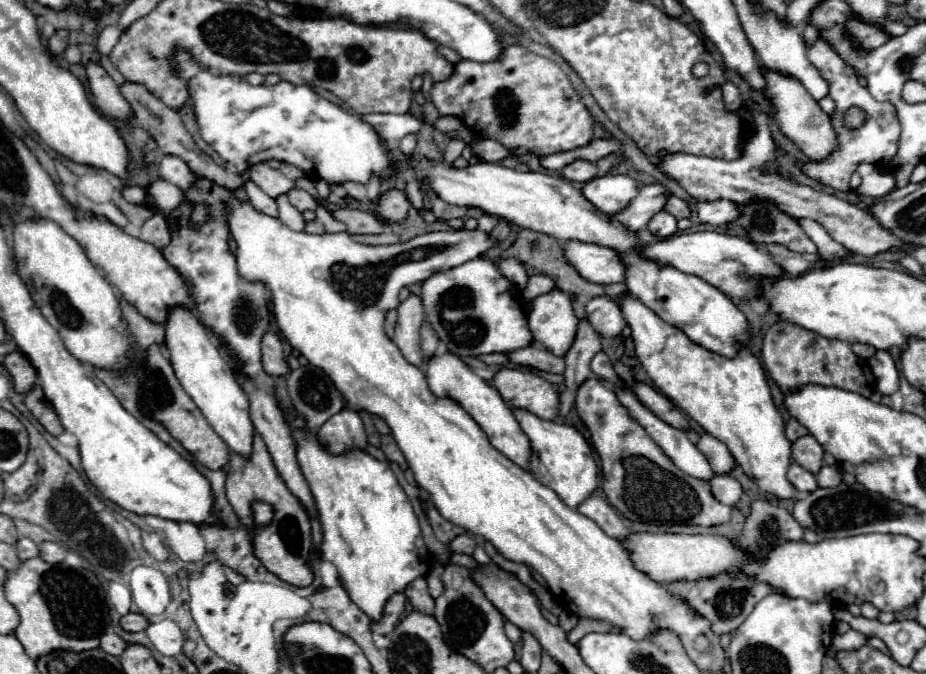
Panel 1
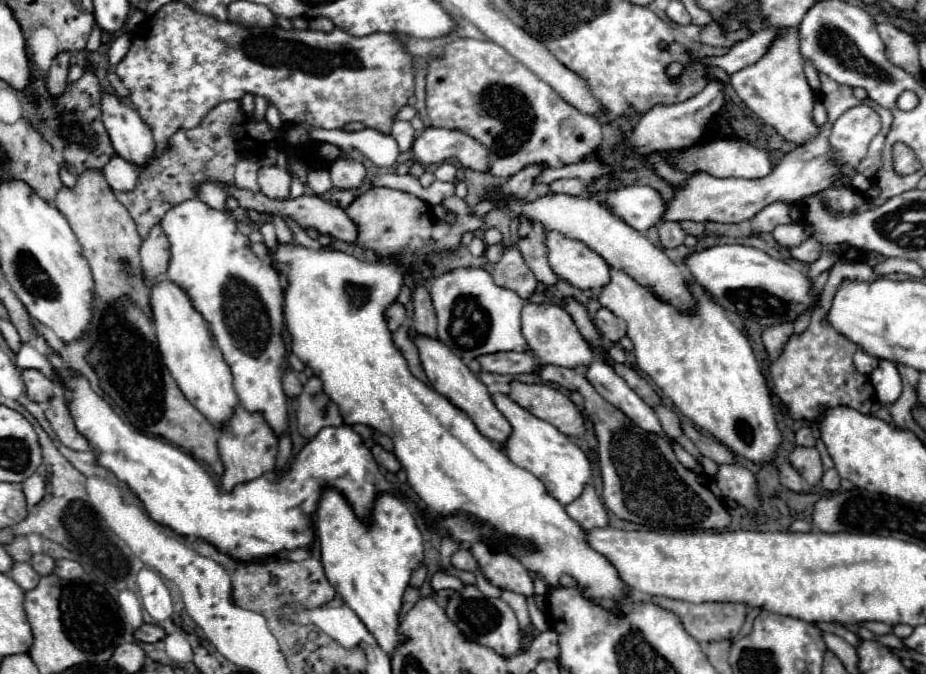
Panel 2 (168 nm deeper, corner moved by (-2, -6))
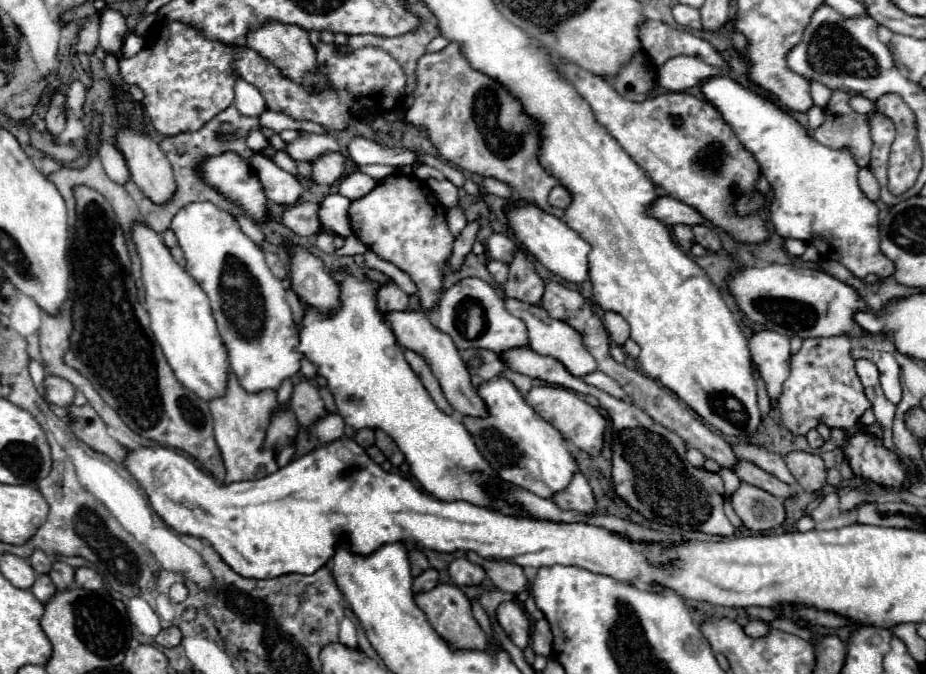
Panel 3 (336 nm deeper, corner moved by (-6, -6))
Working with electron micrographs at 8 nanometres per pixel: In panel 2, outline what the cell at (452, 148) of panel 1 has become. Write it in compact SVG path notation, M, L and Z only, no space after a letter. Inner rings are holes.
M442 164L442 166L438 166L438 170L434 172L434 176L436 176L436 180L440 180L440 182L454 182L454 178L456 178L456 168L454 168L452 164Z

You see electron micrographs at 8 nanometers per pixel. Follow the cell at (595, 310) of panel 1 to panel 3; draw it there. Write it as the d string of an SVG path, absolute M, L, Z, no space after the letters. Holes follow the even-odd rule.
M606 312L602 320L604 320L604 326L606 326L608 334L610 334L610 340L614 344L622 346L630 336L630 324L618 312Z

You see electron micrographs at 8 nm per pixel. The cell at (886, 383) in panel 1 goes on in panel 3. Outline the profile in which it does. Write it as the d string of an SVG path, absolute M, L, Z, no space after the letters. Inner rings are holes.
M854 348L854 358L868 358L872 360L880 370L880 384L886 394L886 398L892 404L898 404L902 400L902 388L900 388L900 368L892 354L878 352L878 350L866 350L866 348Z

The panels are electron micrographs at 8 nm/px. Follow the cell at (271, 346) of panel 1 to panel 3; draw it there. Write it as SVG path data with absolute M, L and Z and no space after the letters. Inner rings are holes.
M302 380L294 386L290 408L292 408L292 412L296 414L296 418L302 426L310 426L320 416L326 414L324 412L326 408L324 408L324 402L318 394L318 388L310 380Z

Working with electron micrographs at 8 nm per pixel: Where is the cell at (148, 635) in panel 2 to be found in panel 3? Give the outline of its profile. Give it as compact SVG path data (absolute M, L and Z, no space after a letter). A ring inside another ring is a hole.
M170 626L170 628L164 628L164 630L160 630L160 634L158 634L154 640L156 640L156 644L158 644L158 646L172 648L172 646L180 644L180 640L182 640L182 634L180 634L180 630L178 630L176 626Z

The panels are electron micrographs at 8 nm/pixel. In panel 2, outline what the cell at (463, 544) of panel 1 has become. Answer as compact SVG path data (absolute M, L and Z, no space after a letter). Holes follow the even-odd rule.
M460 548L454 556L452 556L452 566L458 570L470 570L476 572L478 570L478 562L474 560L474 556L470 556L468 548Z

